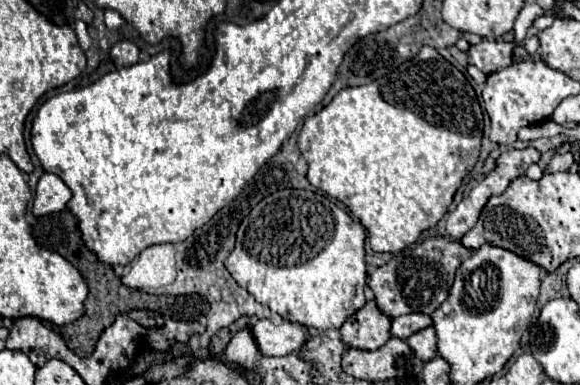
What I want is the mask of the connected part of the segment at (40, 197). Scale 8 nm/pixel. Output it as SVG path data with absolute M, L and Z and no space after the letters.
M45 173L35 189L35 199L33 199L33 215L49 215L63 211L67 201L71 199L69 187L53 173Z

